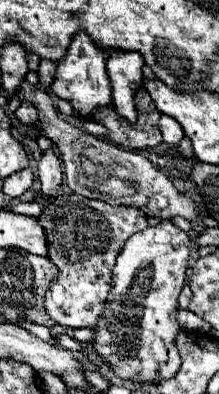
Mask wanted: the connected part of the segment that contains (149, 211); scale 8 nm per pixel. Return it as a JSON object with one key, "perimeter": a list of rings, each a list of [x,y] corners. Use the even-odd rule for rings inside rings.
{"perimeter":[[[27,79],[21,81],[17,93],[21,101],[29,101],[39,109],[39,125],[43,133],[59,147],[59,153],[63,157],[65,167],[65,181],[71,187],[73,193],[89,197],[89,199],[101,199],[109,205],[131,205],[141,209],[145,215],[161,217],[161,219],[173,219],[183,217],[187,221],[197,221],[201,217],[201,211],[197,203],[175,189],[171,179],[157,169],[147,157],[121,149],[117,145],[111,145],[109,141],[89,135],[81,131],[79,127],[71,125],[61,117],[61,113],[53,105],[53,97],[49,91],[27,83]]]}

